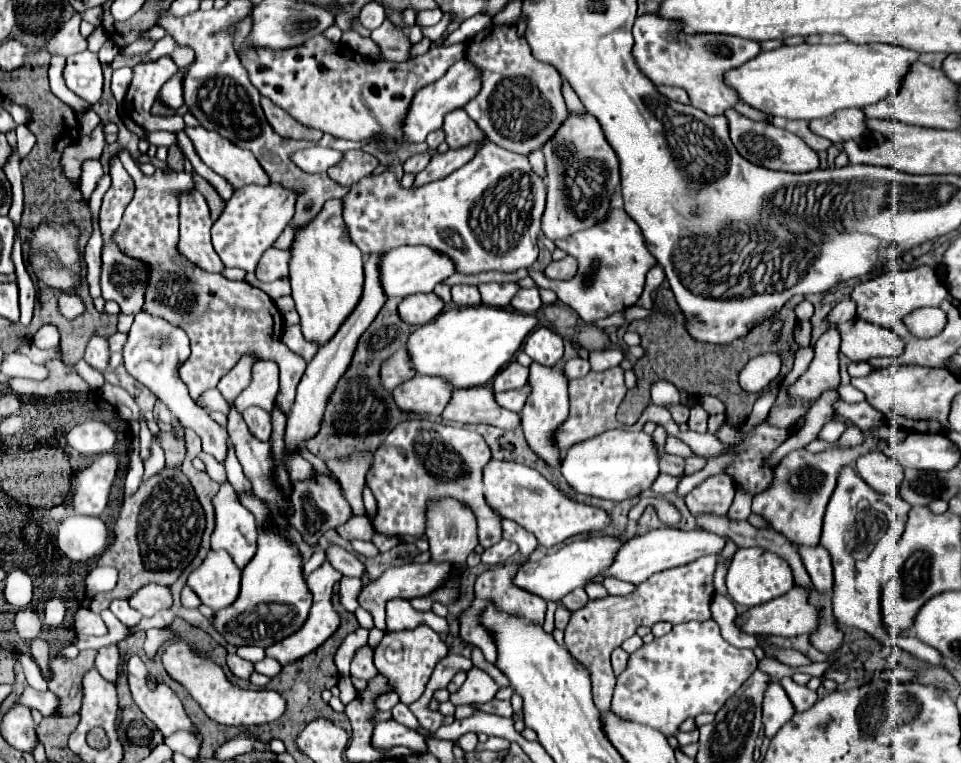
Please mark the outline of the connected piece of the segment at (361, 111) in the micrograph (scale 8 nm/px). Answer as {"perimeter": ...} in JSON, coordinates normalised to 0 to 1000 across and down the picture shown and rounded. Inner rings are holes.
{"perimeter":[[[261,21],[247,29],[242,63],[272,126],[278,126],[315,165],[349,181],[386,186],[396,191],[403,202],[409,199],[409,189],[421,191],[417,168],[432,121],[459,102],[469,84],[484,76],[484,55],[448,63],[428,81],[413,84],[374,73],[371,68],[365,68],[365,63],[357,63],[357,58],[347,58],[336,45],[326,47],[311,63],[265,63],[263,58],[257,58],[259,42]]]}

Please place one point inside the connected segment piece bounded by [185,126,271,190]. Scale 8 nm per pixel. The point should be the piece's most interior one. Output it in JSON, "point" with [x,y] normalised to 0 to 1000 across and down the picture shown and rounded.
{"point":[250,219]}

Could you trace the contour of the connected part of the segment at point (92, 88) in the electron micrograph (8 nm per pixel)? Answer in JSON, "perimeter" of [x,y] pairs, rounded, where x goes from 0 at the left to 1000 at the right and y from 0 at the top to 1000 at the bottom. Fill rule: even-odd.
{"perimeter":[[[91,66],[84,71],[72,73],[66,100],[74,121],[84,126],[93,136],[103,134],[107,123],[107,94],[105,94],[105,81],[99,68]]]}

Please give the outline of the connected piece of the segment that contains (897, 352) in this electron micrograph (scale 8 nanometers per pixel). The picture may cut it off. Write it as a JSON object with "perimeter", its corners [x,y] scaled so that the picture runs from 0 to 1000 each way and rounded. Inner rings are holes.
{"perimeter":[[[886,417],[871,425],[871,433],[875,438],[875,461],[888,474],[898,474],[911,467],[933,469],[940,464],[940,446],[925,430]]]}

